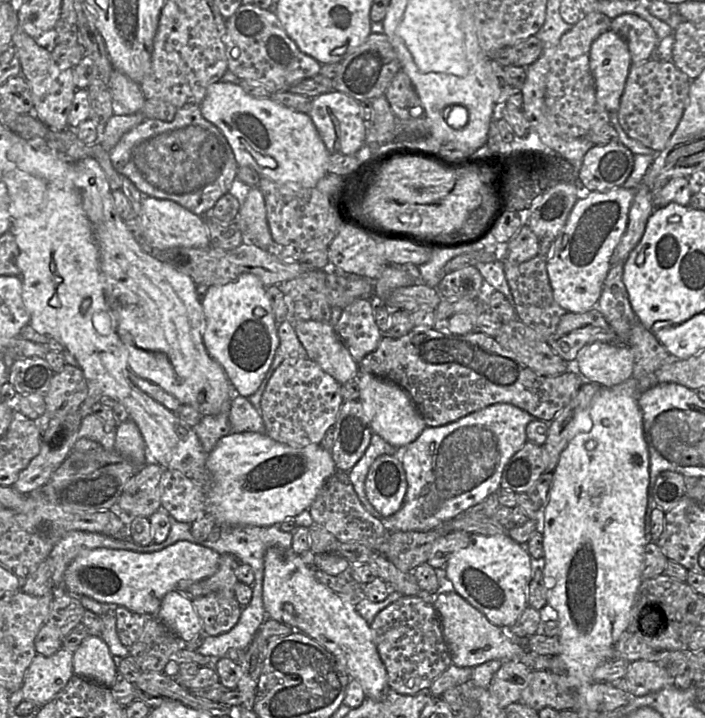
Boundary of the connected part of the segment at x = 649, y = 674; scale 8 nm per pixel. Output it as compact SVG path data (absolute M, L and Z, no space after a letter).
M647 660L630 662L624 678L629 693L635 697L657 692L674 682L664 667Z

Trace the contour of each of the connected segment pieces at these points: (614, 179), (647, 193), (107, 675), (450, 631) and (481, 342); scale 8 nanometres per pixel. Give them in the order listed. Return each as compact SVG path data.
M621 142L594 145L585 154L578 183L586 191L606 192L621 187L634 167L634 154Z
M641 184L637 189L628 214L628 225L613 255L611 265L625 262L642 239L647 221L654 211L651 187Z
M92 635L73 653L73 672L108 688L112 687L118 673L107 644L100 636Z
M455 591L437 593L433 603L441 624L443 637L452 663L458 667L474 668L490 660L520 661L530 650L515 643L502 628L492 624L486 616Z
M414 327L408 334L392 338L383 335L377 348L359 364L359 372L385 378L403 388L412 399L426 426L438 427L497 403L512 404L535 419L551 422L577 393L584 379L573 372L541 376L516 360L493 337L472 331L464 335L442 333L429 327Z

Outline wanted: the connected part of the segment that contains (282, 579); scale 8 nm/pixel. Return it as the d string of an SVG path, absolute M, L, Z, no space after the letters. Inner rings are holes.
M268 548L264 555L263 605L266 619L274 619L313 638L330 652L356 680L366 697L383 700L390 690L388 675L379 656L370 625L355 610L353 600L340 596L319 582L292 549Z

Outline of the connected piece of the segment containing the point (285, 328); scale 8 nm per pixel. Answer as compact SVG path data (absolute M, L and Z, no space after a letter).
M285 319L278 323L278 335L280 344L276 351L274 360L257 391L248 397L252 405L260 414L262 395L278 366L287 358L309 359L306 349L299 340L294 326L290 323L289 320Z

